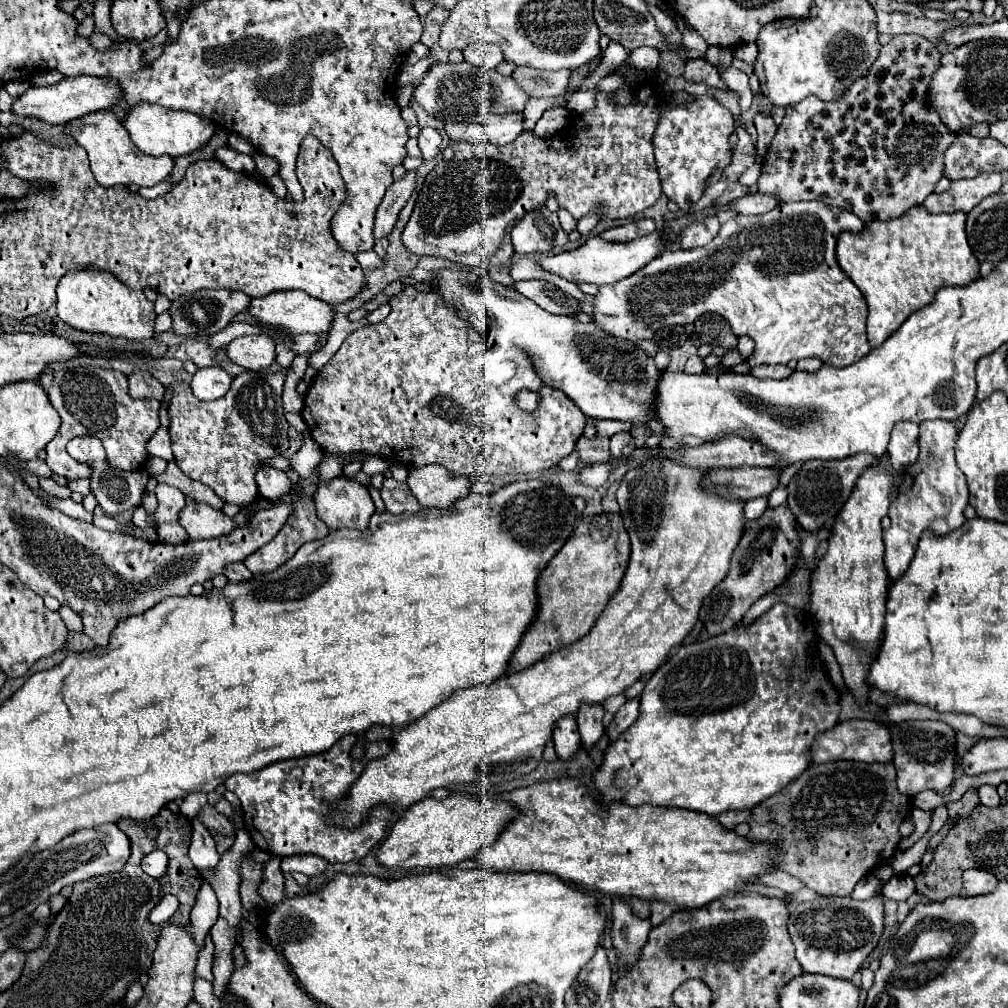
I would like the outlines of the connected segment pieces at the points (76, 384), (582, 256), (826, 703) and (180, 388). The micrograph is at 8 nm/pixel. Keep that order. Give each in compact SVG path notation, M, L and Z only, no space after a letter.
M46 367L38 379L40 387L46 391L52 407L62 417L62 427L58 435L46 445L48 467L68 479L80 479L92 475L88 463L80 463L66 453L66 443L74 437L94 435L102 441L108 465L118 471L136 471L146 463L144 443L160 427L158 421L158 399L132 399L128 395L128 379L120 371L112 369L52 369Z
M664 225L660 229L656 229L652 235L644 235L640 239L634 241L626 241L626 243L614 243L614 241L604 241L602 237L590 237L586 239L584 245L580 245L574 251L568 253L560 253L554 257L546 257L540 259L540 265L558 275L564 277L572 283L594 283L594 285L612 285L624 277L630 277L632 273L640 271L642 267L646 267L652 259L660 257L664 253L664 249L670 245L678 245L678 241L670 241L668 235L672 233L670 225Z
M780 601L780 603L772 605L766 615L758 617L752 625L748 625L744 629L736 627L724 635L716 635L716 637L696 641L690 645L682 645L680 649L676 649L668 657L668 661L660 669L654 671L650 681L646 681L646 687L640 695L640 717L636 719L636 723L628 731L624 731L604 751L604 759L592 775L592 781L600 793L598 803L604 809L608 809L612 803L624 803L630 807L650 803L654 807L682 807L682 809L702 811L702 813L716 817L716 815L720 815L724 811L732 811L732 809L752 809L758 803L762 803L764 799L768 799L770 795L776 795L778 791L782 791L792 779L796 779L808 767L812 739L818 733L822 733L824 729L834 727L838 713L840 713L840 697L838 697L832 681L828 679L828 673L824 671L822 663L816 659L810 667L806 661L806 653L810 649L814 649L814 641L816 641L816 629L814 629L814 623L806 623L804 611L794 609Z
M244 371L234 377L230 391L216 401L200 401L184 381L174 381L170 399L170 437L174 461L194 481L216 491L224 503L246 507L260 493L256 487L256 471L264 469L262 459L284 455L290 447L288 421L284 419L282 389L286 371L254 373Z

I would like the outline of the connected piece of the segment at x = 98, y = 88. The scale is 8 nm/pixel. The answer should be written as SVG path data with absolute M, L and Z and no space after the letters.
M78 75L76 79L62 79L52 87L30 87L22 97L14 101L12 111L16 115L44 119L46 123L70 123L92 111L110 109L118 103L120 103L120 87L116 87L112 79L92 79L88 75L86 77Z

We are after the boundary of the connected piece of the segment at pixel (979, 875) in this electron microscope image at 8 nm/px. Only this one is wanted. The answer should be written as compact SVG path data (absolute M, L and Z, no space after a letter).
M968 869L964 871L964 891L968 897L976 895L988 895L998 885L998 879L990 873L984 873L980 869Z

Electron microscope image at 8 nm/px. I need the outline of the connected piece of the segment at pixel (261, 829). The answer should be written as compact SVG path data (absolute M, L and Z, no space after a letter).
M348 733L324 753L278 761L256 773L236 773L224 781L224 787L234 791L242 803L244 829L250 833L258 849L278 857L310 853L320 855L330 863L348 863L366 857L380 845L380 839L388 833L388 825L394 817L388 815L384 807L372 811L372 819L368 819L364 827L356 827L356 831L336 831L336 827L324 827L324 819L320 819L326 811L326 805L322 803L324 799L336 803L340 795L348 795L352 779L356 779L372 759L380 759L380 755L392 751L392 741L368 741L368 757L352 761L350 749L356 743L358 737Z

